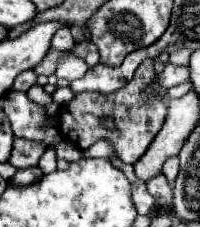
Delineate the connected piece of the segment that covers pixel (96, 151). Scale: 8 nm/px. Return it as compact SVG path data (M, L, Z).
M97 141L91 149L83 151L83 157L105 157L105 159L115 159L117 155L113 151L109 151L109 143L107 141Z

